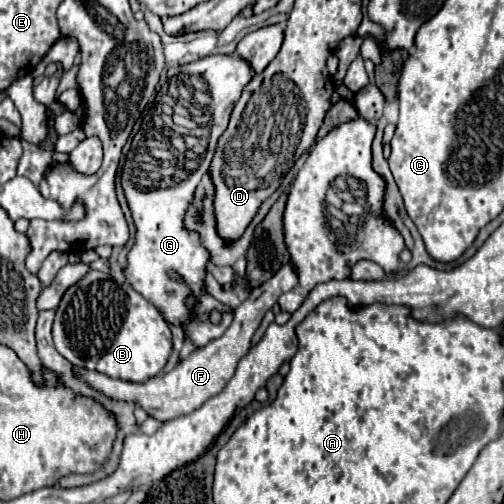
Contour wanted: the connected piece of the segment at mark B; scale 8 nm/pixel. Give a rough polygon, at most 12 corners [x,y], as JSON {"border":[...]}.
{"border":[[124,278],[64,292],[52,340],[74,366],[146,382],[170,326]]}

